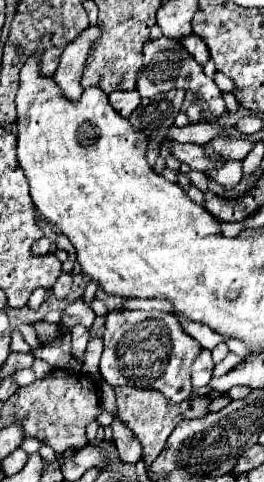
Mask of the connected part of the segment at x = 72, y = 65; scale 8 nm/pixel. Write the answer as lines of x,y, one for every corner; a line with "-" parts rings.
96,25
88,27
64,49
60,57
60,65
54,73
54,81
58,83
58,87
62,89
68,101
78,101
82,95
82,85
80,85
82,69
84,69
90,45
98,39
98,35
100,35
100,29

